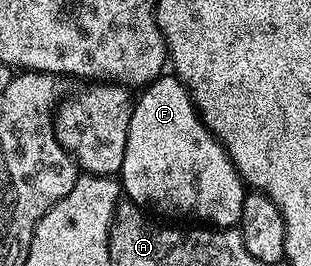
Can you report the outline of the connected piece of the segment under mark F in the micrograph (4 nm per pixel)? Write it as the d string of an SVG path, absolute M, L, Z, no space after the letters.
M164 74L146 85L139 95L132 105L129 138L125 138L125 158L118 173L122 195L130 203L159 218L180 216L183 219L180 221L202 222L212 228L236 227L243 219L243 203L248 189L223 149L223 143L203 125L191 93L177 76Z

